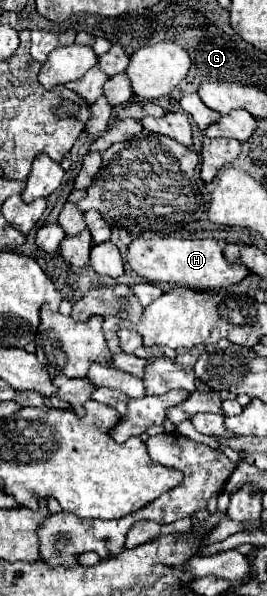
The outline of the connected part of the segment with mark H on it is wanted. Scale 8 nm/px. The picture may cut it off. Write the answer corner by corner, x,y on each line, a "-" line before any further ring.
134,239
128,247
128,265
150,283
168,283
194,291
222,289
242,281
250,271
242,263
228,263
216,239

